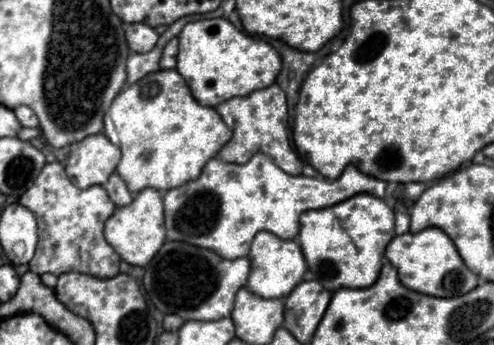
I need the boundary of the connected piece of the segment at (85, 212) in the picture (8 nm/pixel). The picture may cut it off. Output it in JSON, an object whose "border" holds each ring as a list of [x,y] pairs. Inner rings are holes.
{"border":[[[54,161],[42,169],[34,185],[20,197],[20,203],[34,211],[42,225],[38,249],[30,261],[30,269],[34,273],[62,275],[76,271],[100,279],[116,277],[120,273],[120,257],[104,241],[104,221],[116,211],[116,205],[112,205],[108,193],[104,193],[100,185],[86,191],[76,189],[66,177],[64,165]]]}

